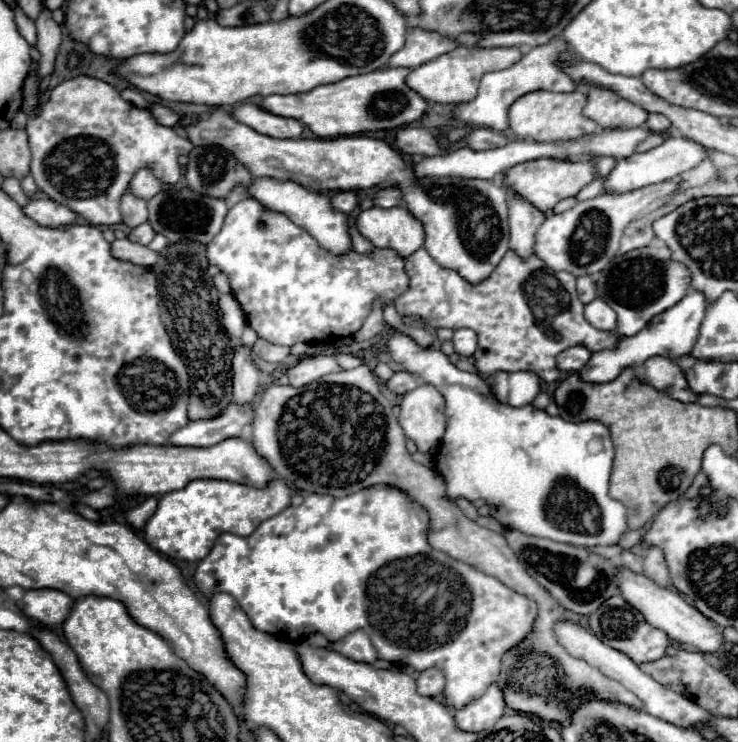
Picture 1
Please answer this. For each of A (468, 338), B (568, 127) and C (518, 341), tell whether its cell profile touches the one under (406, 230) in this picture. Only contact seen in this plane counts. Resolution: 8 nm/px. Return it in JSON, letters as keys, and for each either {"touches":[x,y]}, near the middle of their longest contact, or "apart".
{"A":"apart","B":"apart","C":{"touches":[413,252]}}

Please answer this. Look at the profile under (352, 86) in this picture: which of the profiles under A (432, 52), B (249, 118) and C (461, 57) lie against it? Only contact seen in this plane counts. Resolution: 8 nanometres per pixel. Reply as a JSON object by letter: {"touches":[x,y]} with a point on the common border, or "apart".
{"A":{"touches":[399,66]},"B":{"touches":[278,114]},"C":{"touches":[415,90]}}

